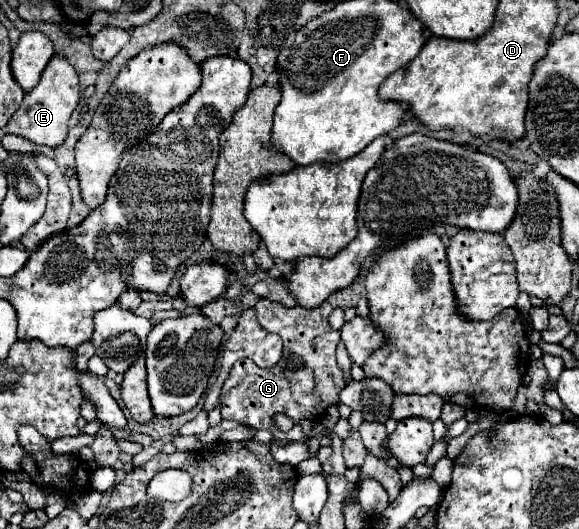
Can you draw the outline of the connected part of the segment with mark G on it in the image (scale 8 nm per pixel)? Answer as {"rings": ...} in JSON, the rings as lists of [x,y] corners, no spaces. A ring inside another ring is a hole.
{"rings":[[[262,298],[254,310],[260,326],[268,332],[276,332],[284,340],[284,352],[276,368],[260,368],[252,364],[252,360],[238,360],[232,366],[220,394],[222,418],[238,420],[256,430],[270,430],[274,440],[306,442],[308,436],[302,432],[302,420],[320,420],[320,416],[324,416],[326,410],[338,402],[338,394],[346,386],[334,358],[340,332],[332,330],[328,324],[328,316],[334,308],[328,300],[316,308],[286,308],[280,302]],[[276,412],[294,420],[294,428],[290,432],[280,432],[272,426],[272,416]]]}

